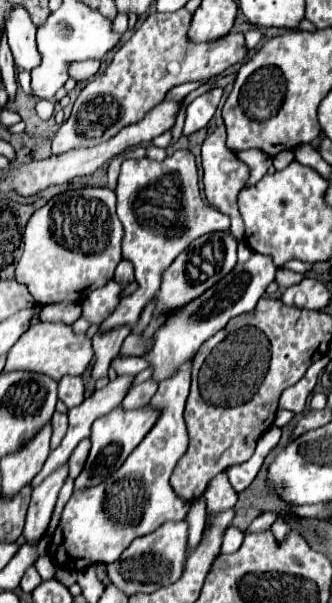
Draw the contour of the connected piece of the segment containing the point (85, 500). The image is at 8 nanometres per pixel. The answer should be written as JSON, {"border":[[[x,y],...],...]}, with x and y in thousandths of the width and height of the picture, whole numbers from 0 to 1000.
{"border":[[[572,600],[530,617],[524,630],[488,630],[476,650],[446,673],[476,677],[482,690],[422,740],[386,763],[313,799],[265,816],[223,816],[193,839],[187,862],[151,896],[151,922],[181,942],[253,945],[289,932],[343,932],[386,902],[434,886],[464,882],[506,862],[548,862],[572,842],[518,816],[512,786],[530,766],[560,753],[566,713],[554,700],[554,673],[572,650]]]}

